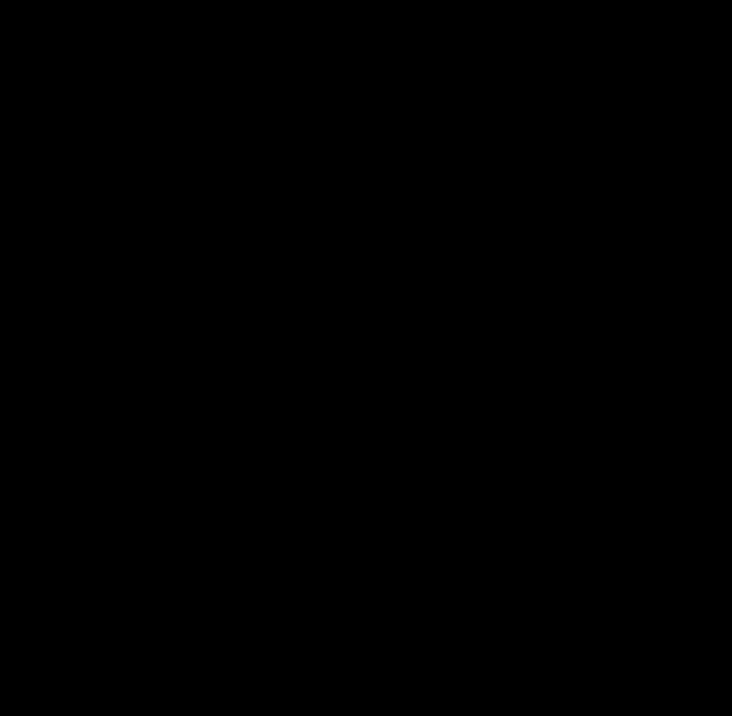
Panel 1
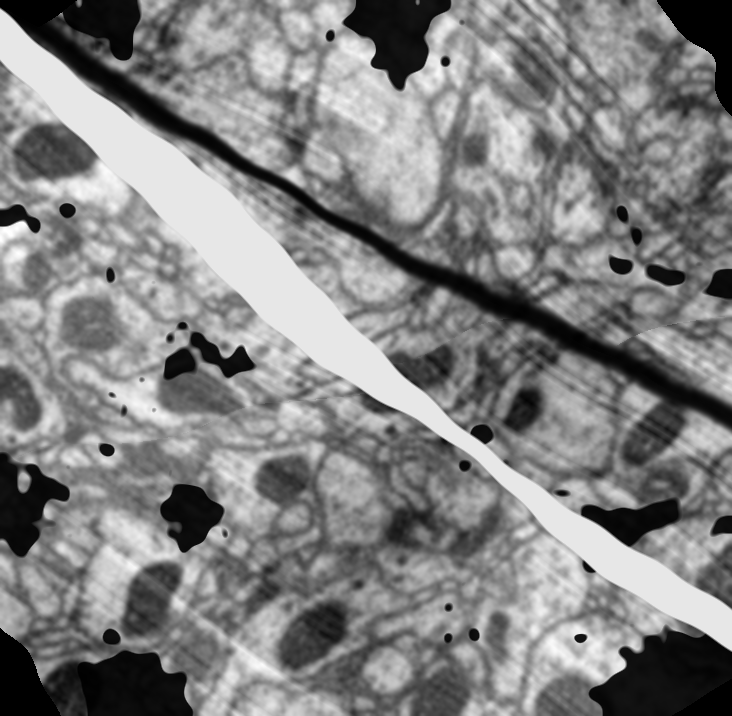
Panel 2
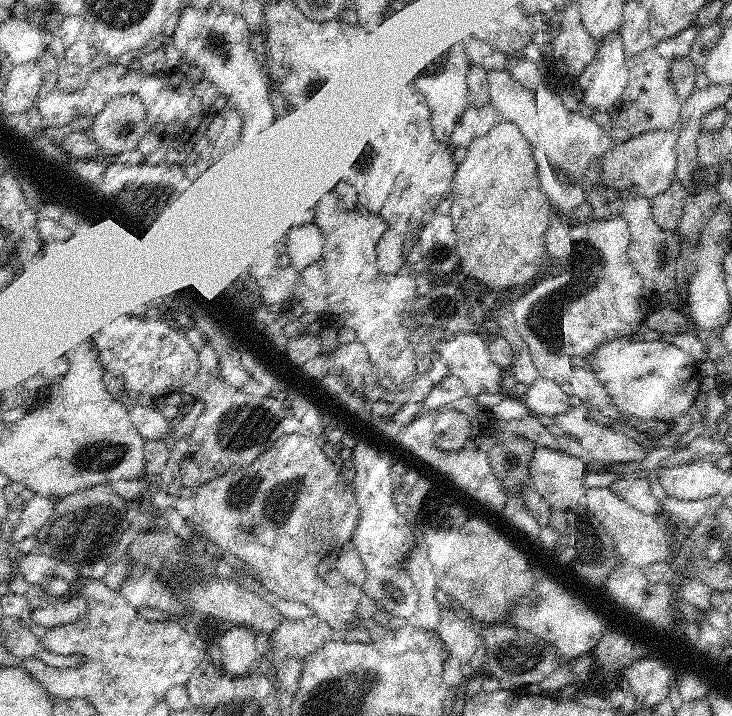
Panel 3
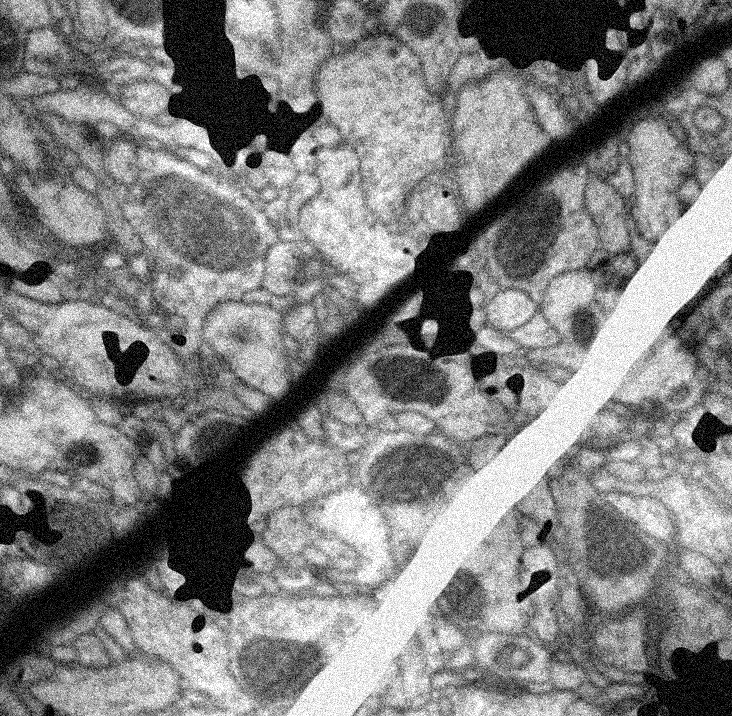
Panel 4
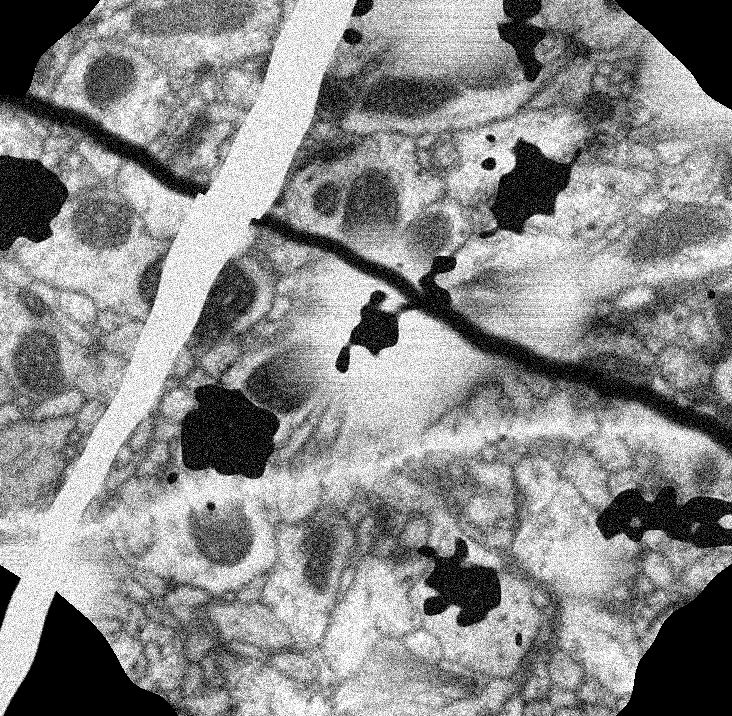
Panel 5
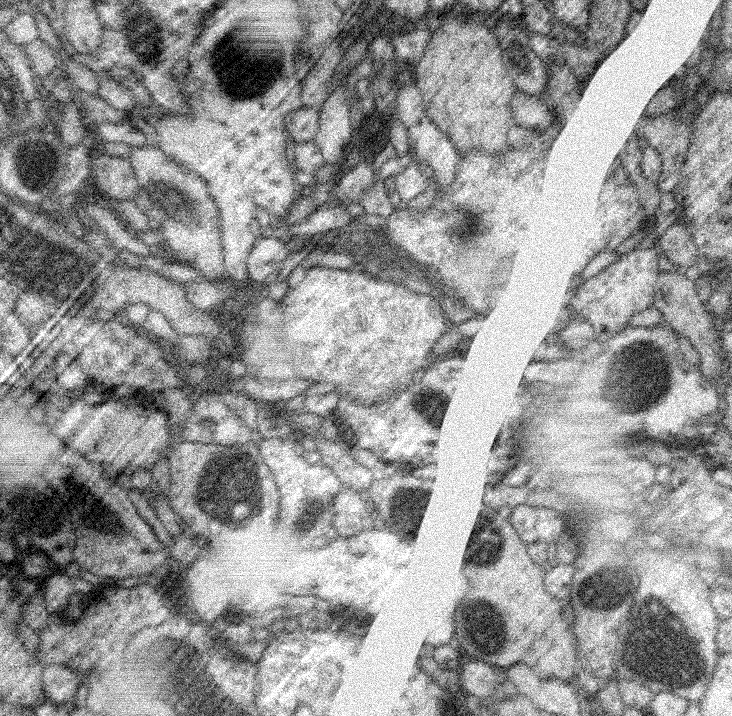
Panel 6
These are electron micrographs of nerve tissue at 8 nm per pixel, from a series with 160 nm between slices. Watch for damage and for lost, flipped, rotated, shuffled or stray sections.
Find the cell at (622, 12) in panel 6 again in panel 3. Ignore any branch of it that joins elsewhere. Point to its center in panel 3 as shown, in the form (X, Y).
(635, 31)

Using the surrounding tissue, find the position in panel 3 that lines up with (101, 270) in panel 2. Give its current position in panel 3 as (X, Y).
(181, 156)

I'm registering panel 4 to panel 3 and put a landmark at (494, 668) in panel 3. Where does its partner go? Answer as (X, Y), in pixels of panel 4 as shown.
(476, 653)

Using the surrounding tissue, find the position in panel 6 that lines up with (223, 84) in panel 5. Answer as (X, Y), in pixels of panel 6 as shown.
(218, 621)

